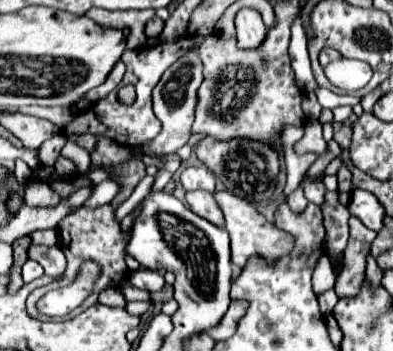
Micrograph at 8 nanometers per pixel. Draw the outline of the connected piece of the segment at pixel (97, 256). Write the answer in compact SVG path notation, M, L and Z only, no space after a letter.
M103 204L103 206L97 206L97 208L79 208L75 212L71 212L67 218L63 218L63 222L59 222L57 226L57 232L61 236L61 250L67 258L67 270L65 270L65 278L61 282L51 282L47 286L41 288L35 288L29 298L27 298L27 312L29 316L33 316L40 321L53 321L53 318L49 318L41 314L37 308L35 308L35 302L51 290L55 290L63 285L71 284L77 280L79 272L81 272L81 264L91 260L95 264L99 264L101 268L101 274L93 286L91 294L83 301L83 303L76 308L72 315L79 315L81 312L91 307L98 301L99 292L103 288L109 288L109 286L119 286L127 276L129 276L129 268L125 264L125 244L127 244L127 238L123 236L121 232L121 224L117 222L115 218L115 208L111 204Z

